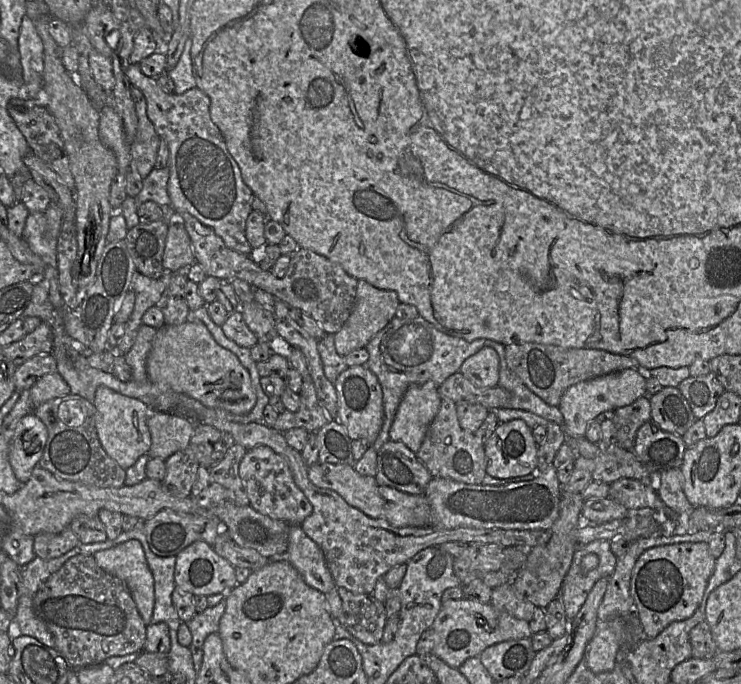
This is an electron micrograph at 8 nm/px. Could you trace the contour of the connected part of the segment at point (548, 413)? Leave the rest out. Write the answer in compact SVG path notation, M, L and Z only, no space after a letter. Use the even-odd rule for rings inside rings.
M505 347L499 356L499 382L498 386L510 393L510 400L503 408L519 409L534 413L549 422L554 422L563 428L564 418L558 407L550 406L534 394L507 366Z

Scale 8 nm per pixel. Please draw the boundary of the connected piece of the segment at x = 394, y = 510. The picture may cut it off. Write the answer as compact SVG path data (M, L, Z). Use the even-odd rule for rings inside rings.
M317 462L308 467L308 477L313 485L336 492L347 504L371 518L384 519L399 528L431 525L431 508L424 494L411 495L380 485L375 477L359 475L352 465Z

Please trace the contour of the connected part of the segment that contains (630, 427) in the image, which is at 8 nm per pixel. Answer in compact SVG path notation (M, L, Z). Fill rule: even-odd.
M642 396L633 403L614 410L612 421L616 427L616 444L633 451L638 429L649 420L651 420L649 396Z

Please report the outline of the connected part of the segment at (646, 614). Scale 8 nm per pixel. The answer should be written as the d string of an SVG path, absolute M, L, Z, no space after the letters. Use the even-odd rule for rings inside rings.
M706 542L655 546L640 555L632 570L630 593L646 639L655 638L672 622L694 614L714 571L715 561Z

